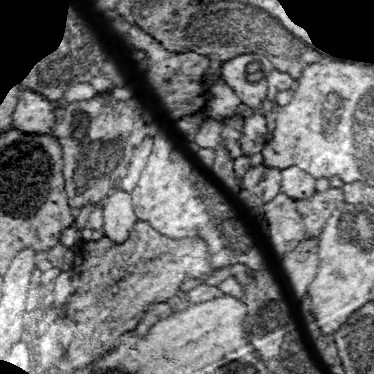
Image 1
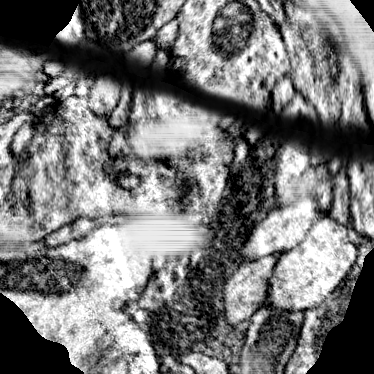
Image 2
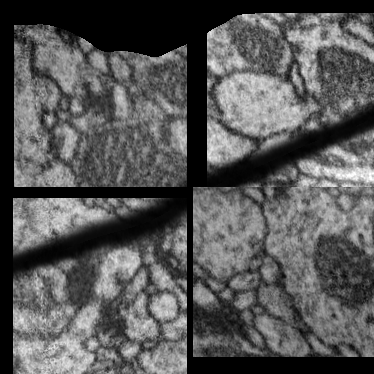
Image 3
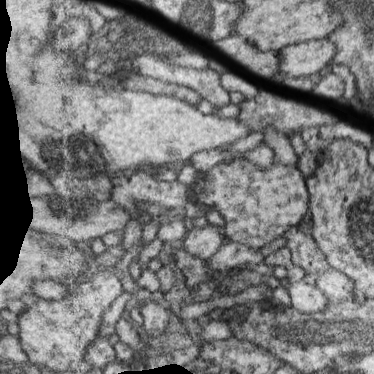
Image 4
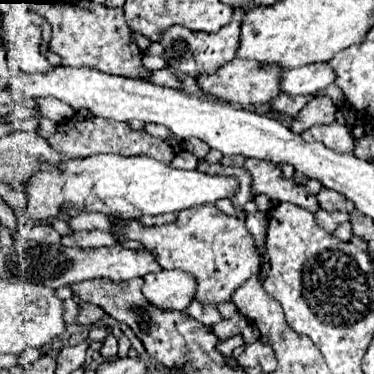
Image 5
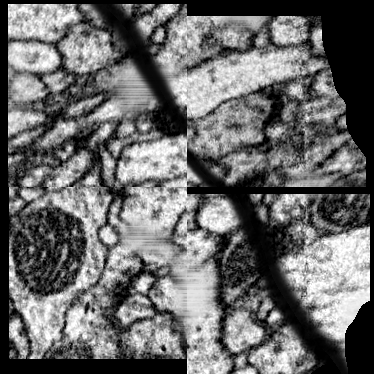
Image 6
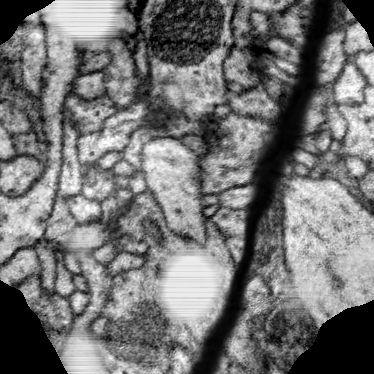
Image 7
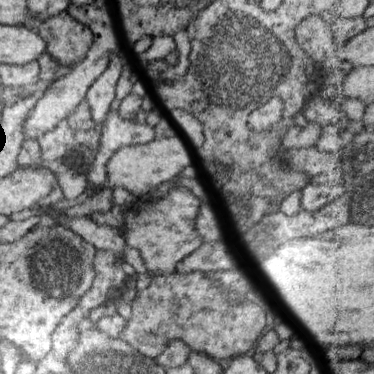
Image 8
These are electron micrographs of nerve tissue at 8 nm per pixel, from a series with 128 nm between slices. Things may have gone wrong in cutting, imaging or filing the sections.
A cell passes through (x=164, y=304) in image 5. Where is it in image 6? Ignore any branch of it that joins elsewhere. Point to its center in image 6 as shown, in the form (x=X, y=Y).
(x=187, y=250)

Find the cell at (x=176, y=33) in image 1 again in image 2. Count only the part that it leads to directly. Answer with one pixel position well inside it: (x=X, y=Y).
(x=312, y=56)

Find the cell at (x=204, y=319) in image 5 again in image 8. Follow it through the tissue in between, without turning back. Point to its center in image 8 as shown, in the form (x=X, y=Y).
(x=103, y=238)

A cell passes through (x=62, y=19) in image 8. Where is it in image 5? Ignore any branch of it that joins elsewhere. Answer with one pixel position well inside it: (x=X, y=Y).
(x=237, y=83)

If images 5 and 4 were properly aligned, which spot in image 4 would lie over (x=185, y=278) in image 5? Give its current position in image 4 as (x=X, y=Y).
(x=233, y=215)

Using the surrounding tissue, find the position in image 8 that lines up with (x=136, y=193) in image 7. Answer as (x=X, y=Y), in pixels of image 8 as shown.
(x=159, y=126)

